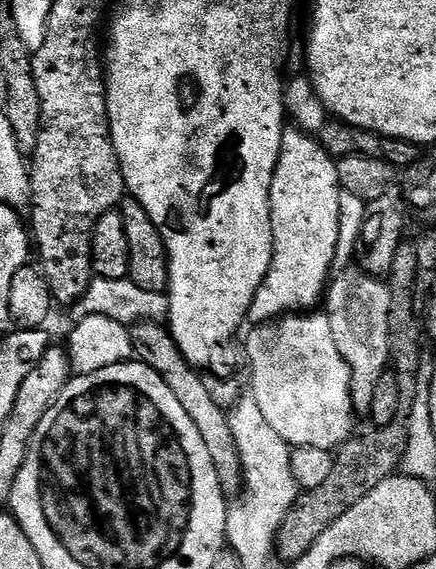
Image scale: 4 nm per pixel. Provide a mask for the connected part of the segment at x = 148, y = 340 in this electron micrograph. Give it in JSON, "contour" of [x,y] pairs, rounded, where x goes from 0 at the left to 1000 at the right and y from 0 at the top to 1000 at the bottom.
{"contour":[[[312,568],[298,578],[298,585],[307,624],[326,638],[339,640],[374,666],[378,678],[388,678],[388,685],[406,692],[406,707],[424,714],[424,728],[443,735],[454,759],[461,761],[461,772],[470,775],[470,786],[479,789],[479,798],[493,814],[498,840],[511,856],[514,872],[546,873],[557,854],[557,821],[544,791],[544,777],[534,770],[528,729],[507,714],[498,714],[498,707],[489,707],[479,685],[470,685],[466,661],[420,627],[420,617],[372,568]]]}

